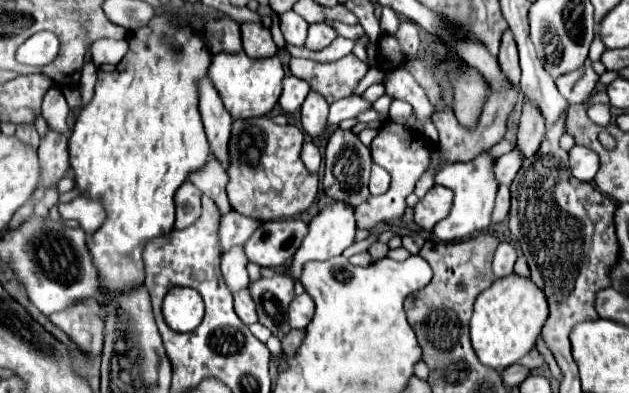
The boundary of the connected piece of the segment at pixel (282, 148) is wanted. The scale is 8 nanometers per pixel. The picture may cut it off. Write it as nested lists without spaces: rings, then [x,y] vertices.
[[[258,117],[250,121],[234,121],[228,143],[228,167],[230,177],[226,191],[234,211],[260,221],[286,219],[304,213],[318,191],[318,175],[306,171],[300,161],[304,137],[296,125],[276,125],[270,117]]]

